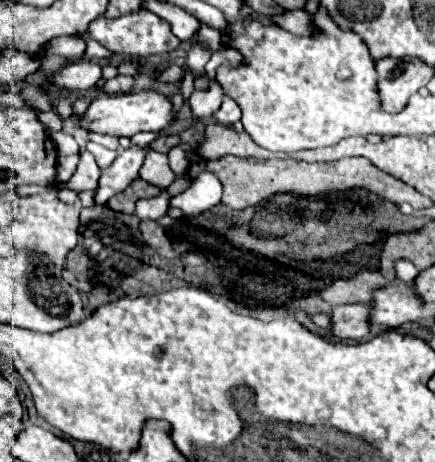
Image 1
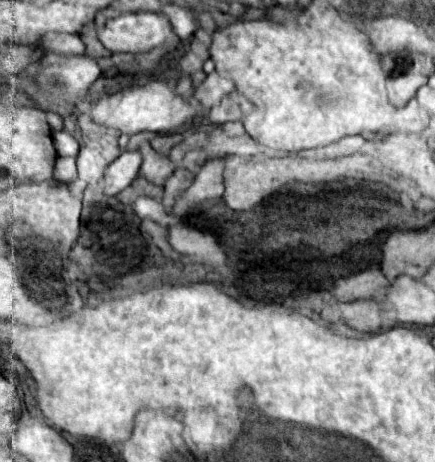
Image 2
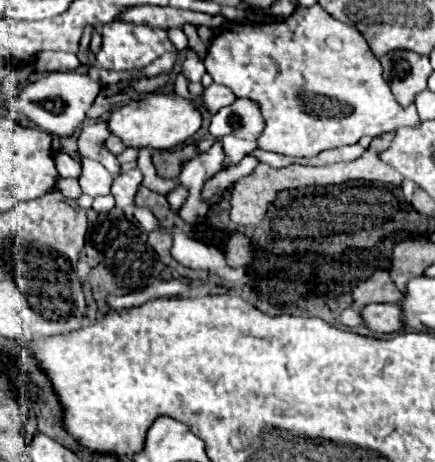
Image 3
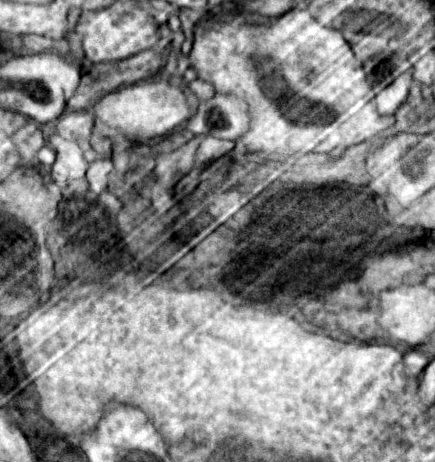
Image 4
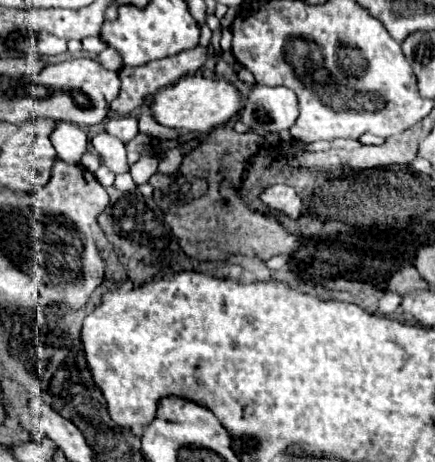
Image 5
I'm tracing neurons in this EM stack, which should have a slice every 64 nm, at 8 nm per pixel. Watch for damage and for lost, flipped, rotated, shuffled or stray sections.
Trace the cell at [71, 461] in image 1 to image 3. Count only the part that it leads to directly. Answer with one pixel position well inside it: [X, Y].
[51, 461]

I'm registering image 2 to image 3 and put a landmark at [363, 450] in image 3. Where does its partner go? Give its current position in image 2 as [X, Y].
[348, 442]

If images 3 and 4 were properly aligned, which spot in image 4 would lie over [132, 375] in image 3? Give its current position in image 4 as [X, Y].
[91, 365]

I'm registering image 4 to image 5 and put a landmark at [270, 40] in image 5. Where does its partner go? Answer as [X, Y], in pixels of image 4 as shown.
[232, 45]

